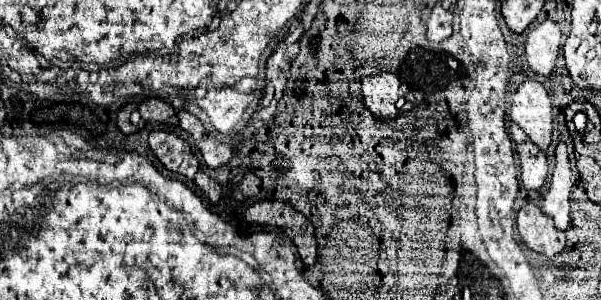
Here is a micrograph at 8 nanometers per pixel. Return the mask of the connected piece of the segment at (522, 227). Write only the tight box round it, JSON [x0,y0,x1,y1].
[518,205,556,257]

